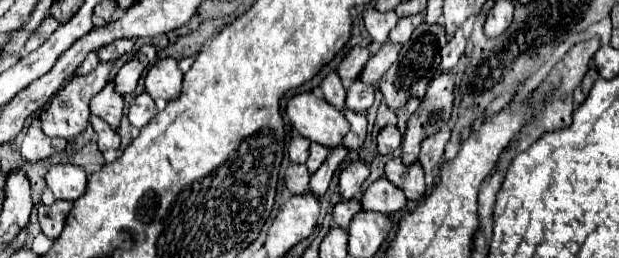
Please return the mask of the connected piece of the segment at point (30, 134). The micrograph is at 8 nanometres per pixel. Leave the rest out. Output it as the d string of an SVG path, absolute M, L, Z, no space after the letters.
M33 118L29 130L27 130L25 138L23 138L23 144L21 144L21 156L27 162L37 162L37 160L47 158L51 154L63 152L65 146L67 146L67 140L65 138L45 136L43 130L41 130L39 118Z

